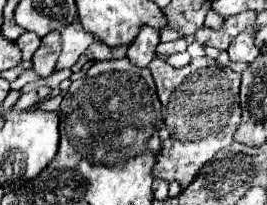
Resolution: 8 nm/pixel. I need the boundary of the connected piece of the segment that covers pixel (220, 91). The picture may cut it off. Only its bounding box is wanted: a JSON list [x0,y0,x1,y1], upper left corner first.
[148,57,240,189]

